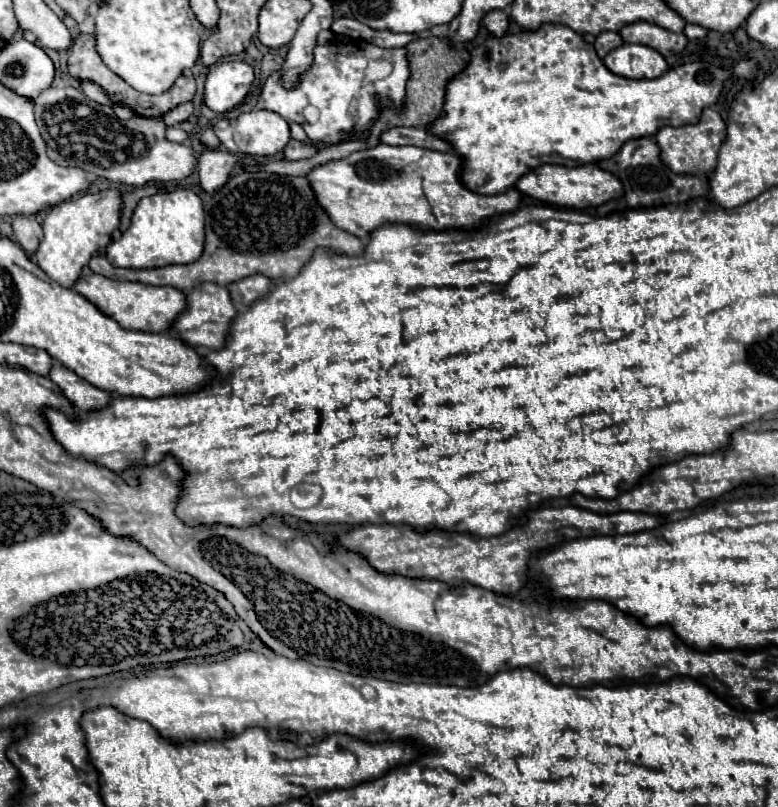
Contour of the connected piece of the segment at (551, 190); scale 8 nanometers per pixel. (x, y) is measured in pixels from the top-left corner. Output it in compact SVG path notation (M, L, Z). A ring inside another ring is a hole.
M589 163L589 165L581 165L581 167L573 167L567 169L563 165L543 165L537 169L531 169L527 175L523 175L517 185L519 191L523 191L523 195L529 195L533 199L551 203L551 205L559 205L559 207L569 207L569 209L589 209L595 205L603 205L611 199L619 199L623 197L623 183L617 175L611 175L609 171L601 169L597 163Z

